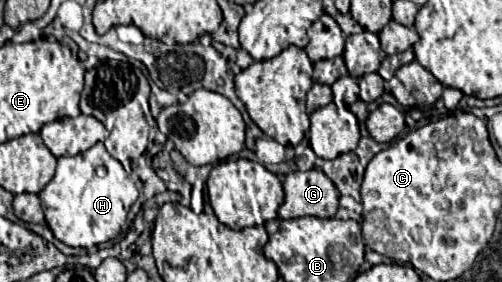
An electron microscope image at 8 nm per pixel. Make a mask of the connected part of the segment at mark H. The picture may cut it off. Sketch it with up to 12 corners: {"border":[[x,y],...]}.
{"border":[[97,142],[39,192],[73,248],[115,238],[137,196]]}

